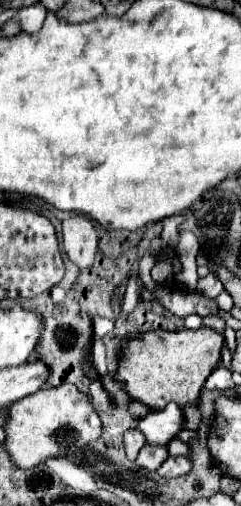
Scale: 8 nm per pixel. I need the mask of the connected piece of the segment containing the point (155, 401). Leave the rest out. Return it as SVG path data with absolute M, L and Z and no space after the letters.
M202 327L198 331L150 331L140 337L122 343L122 359L116 379L124 383L132 399L146 403L150 409L162 409L166 403L176 403L178 407L196 405L202 387L210 373L218 367L222 357L224 335L214 329Z

